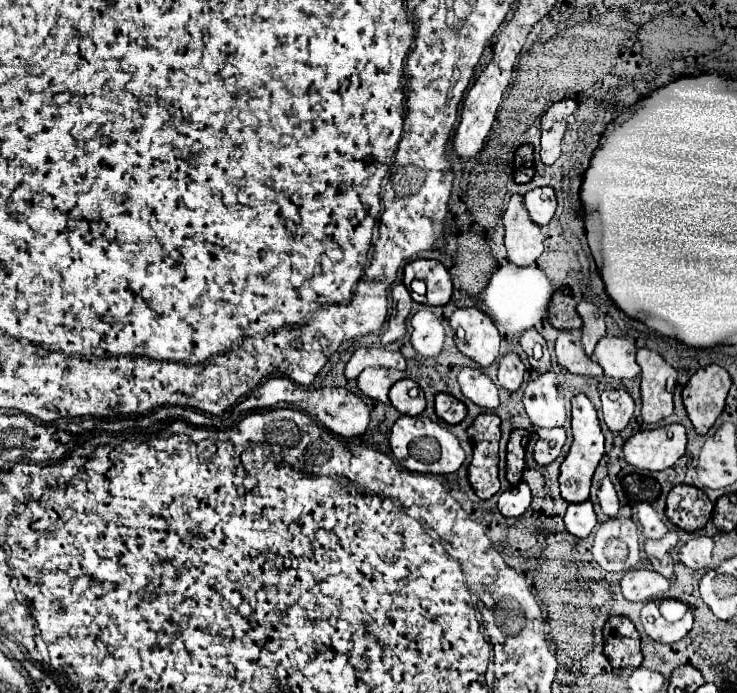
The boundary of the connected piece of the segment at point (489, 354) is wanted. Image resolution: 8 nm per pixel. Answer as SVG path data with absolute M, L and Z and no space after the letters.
M457 308L449 320L455 330L457 348L481 366L489 366L499 356L501 336L491 316L479 308Z

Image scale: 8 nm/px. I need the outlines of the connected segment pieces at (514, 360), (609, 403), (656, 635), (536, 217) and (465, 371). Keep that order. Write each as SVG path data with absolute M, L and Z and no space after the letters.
M509 352L509 354L501 356L497 380L499 380L499 384L501 384L503 388L507 388L509 392L517 390L519 384L523 382L523 374L525 374L525 366L523 366L519 354Z
M609 388L601 394L601 412L609 430L621 432L633 416L633 398L623 388Z
M653 600L641 610L641 624L649 638L663 642L663 644L673 644L673 642L681 640L683 636L687 636L687 632L693 626L693 614L689 610L681 620L667 622L659 612L659 602Z
M535 188L525 194L525 206L531 214L531 220L537 222L539 226L549 224L549 220L555 214L555 190L553 188Z
M461 366L459 374L457 374L457 382L461 386L461 392L469 400L473 400L477 406L481 406L481 408L497 408L499 406L497 386L481 370L471 368L471 366Z

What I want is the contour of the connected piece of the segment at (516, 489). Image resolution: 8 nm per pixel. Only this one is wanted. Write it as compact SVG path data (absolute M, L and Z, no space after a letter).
M519 482L499 496L499 512L503 516L521 516L531 504L531 490L527 482Z

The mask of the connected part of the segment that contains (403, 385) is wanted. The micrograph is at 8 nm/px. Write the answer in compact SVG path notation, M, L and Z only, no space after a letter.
M409 378L393 384L389 392L389 400L401 414L407 414L407 416L417 416L425 410L425 396L421 388Z

